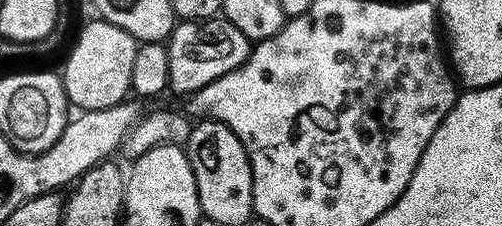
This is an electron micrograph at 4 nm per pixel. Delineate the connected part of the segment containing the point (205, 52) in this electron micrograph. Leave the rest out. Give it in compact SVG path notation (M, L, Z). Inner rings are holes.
M222 17L208 20L182 20L167 40L169 57L168 88L187 97L211 84L217 77L239 68L248 59L252 42L235 25Z

